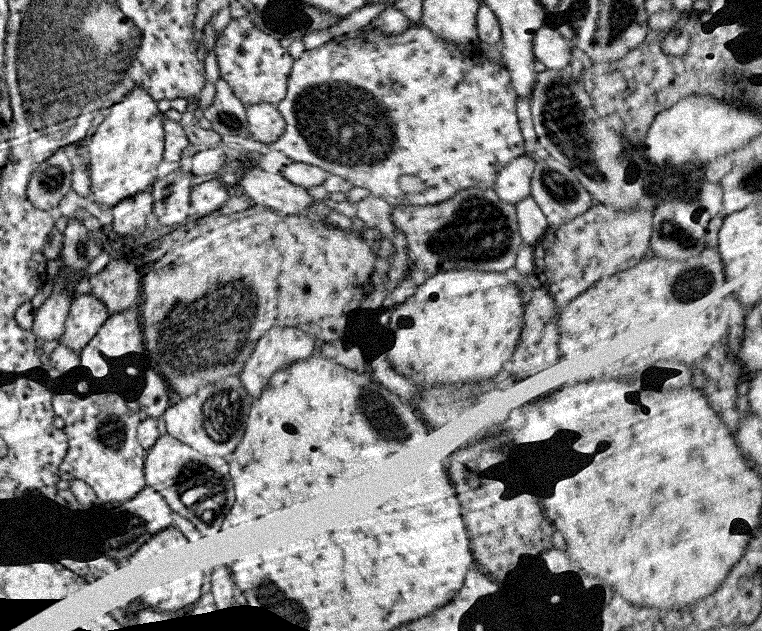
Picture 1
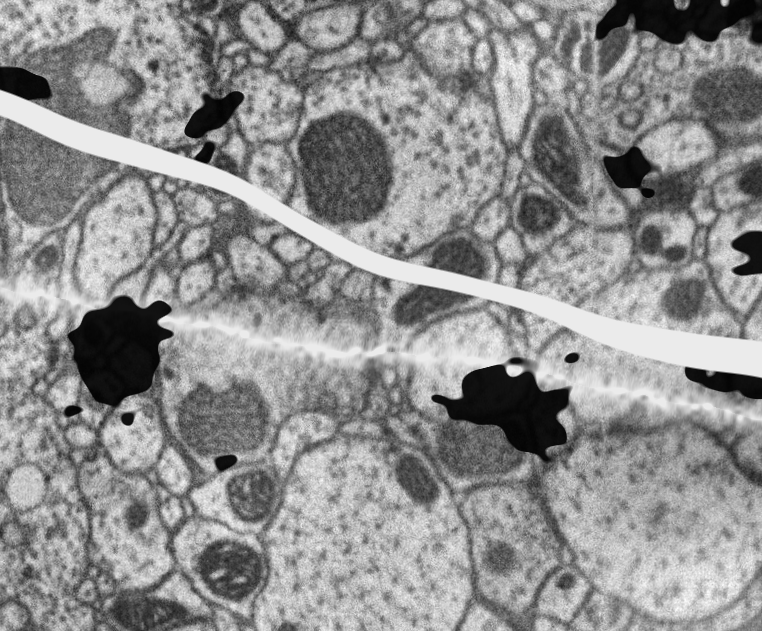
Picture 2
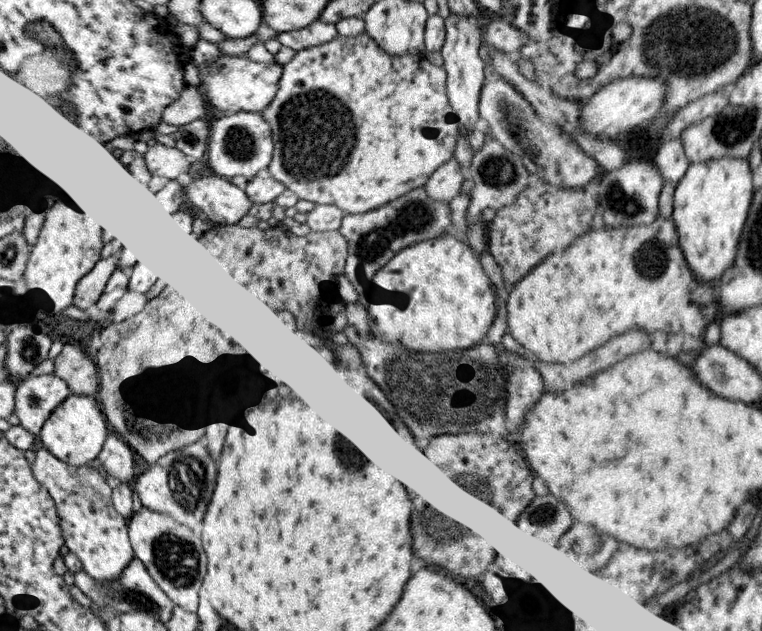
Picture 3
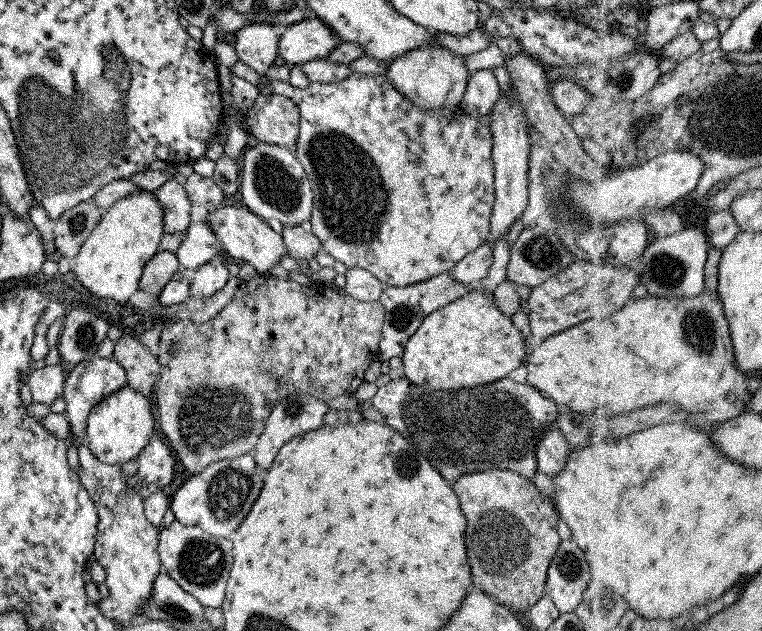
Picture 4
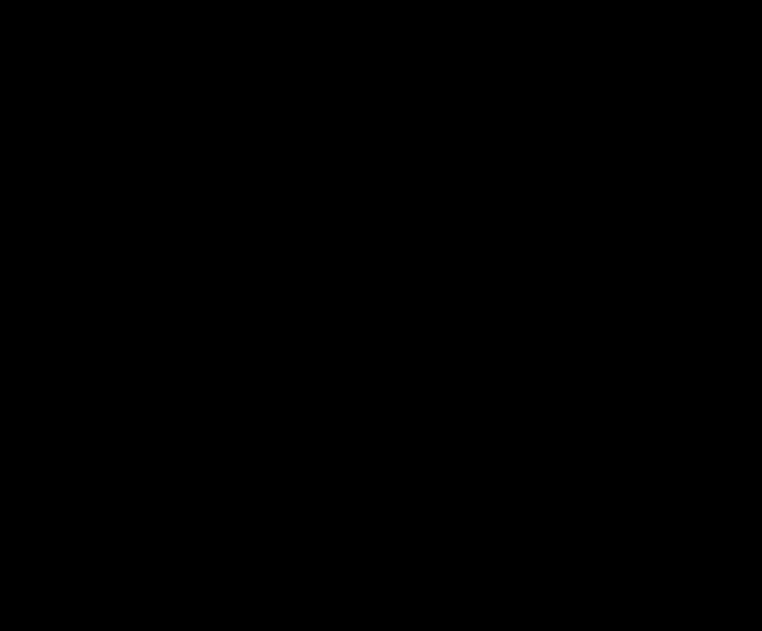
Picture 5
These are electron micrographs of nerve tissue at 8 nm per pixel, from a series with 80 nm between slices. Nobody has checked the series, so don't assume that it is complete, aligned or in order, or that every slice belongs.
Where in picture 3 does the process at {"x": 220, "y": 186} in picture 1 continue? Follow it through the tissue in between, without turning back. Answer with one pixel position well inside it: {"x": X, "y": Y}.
{"x": 143, "y": 275}

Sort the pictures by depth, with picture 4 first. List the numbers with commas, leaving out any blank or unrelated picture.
4, 3, 2, 1

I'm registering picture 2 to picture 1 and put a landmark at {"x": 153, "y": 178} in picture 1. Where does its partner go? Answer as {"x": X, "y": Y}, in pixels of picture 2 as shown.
{"x": 146, "y": 260}

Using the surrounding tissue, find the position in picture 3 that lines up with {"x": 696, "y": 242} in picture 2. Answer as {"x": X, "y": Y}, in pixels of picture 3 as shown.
{"x": 661, "y": 195}

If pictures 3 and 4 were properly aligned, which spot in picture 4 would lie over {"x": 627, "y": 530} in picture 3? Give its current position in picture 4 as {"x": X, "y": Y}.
{"x": 629, "y": 590}

